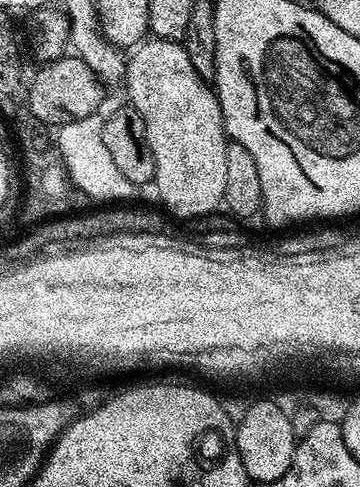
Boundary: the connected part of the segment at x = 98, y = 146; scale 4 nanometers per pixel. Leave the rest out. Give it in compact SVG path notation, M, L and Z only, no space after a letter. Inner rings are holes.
M97 113L90 117L82 117L82 121L70 121L59 128L56 139L60 160L66 165L70 177L76 188L89 200L96 199L128 199L135 191L138 191L137 184L126 181L125 175L114 165L110 153L106 153L106 145L102 141L104 132L103 114Z

